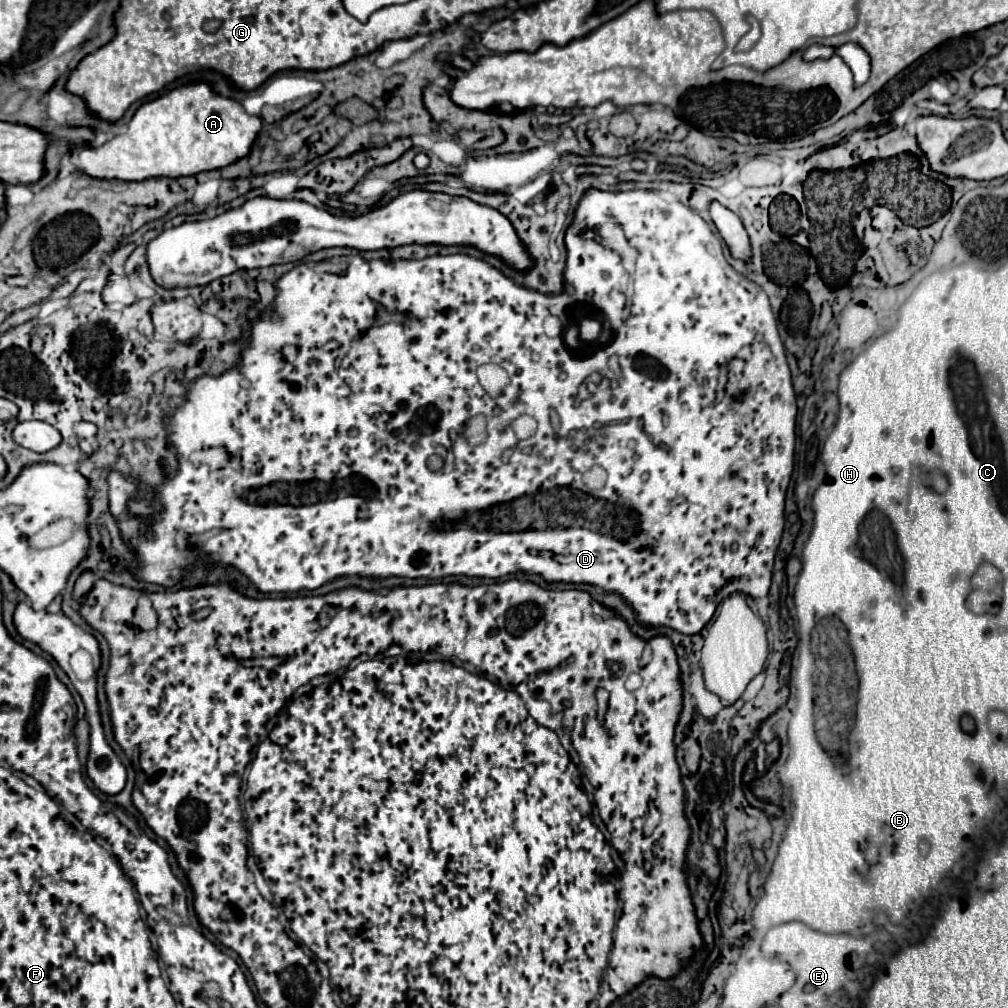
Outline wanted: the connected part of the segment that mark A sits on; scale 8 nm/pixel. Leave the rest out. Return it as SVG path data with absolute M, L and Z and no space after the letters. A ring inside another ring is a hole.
M190 84L170 90L168 94L146 102L138 108L126 134L112 138L100 148L78 146L72 162L94 178L146 180L146 178L180 178L204 170L224 168L238 158L248 156L262 120L246 114L240 102L222 98L208 84Z

